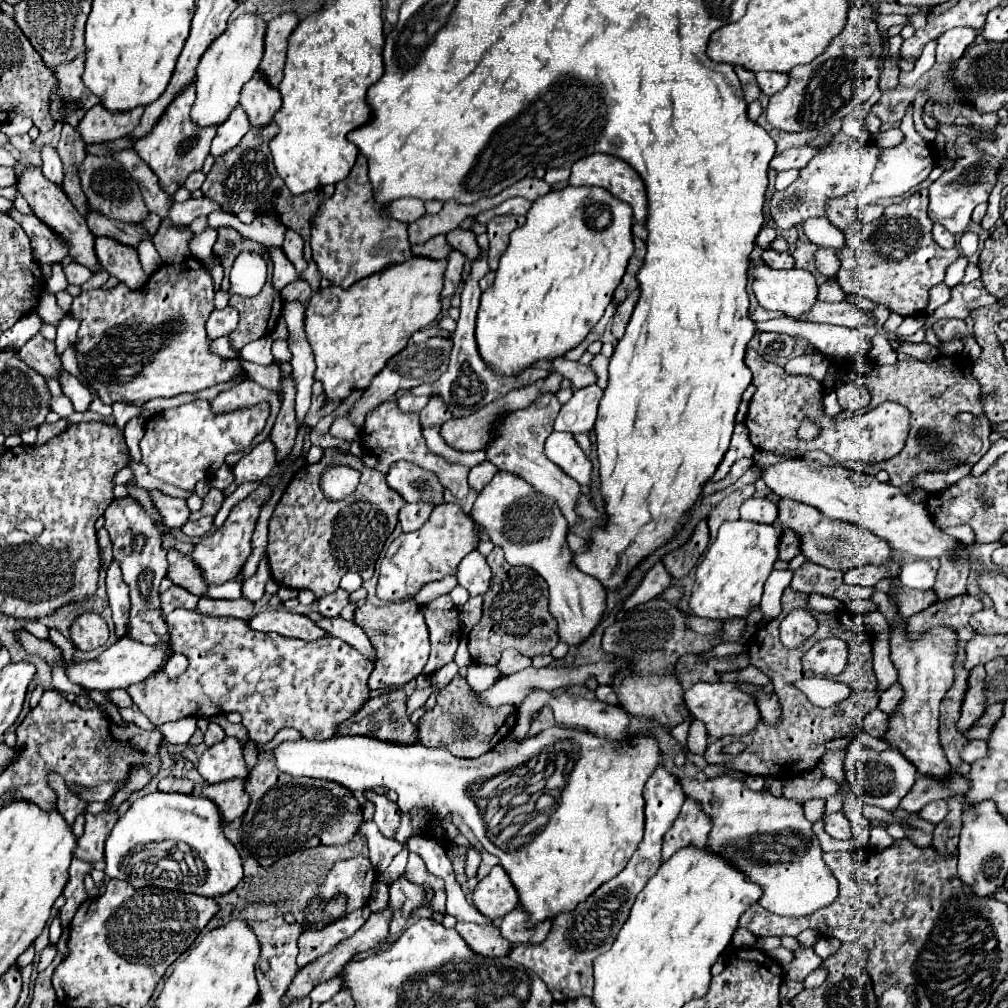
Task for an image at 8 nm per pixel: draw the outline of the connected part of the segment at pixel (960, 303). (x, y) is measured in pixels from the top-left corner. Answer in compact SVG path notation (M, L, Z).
M973 280L969 284L959 284L951 290L951 302L937 308L931 316L925 316L923 327L911 336L901 338L903 342L921 343L925 341L925 331L935 324L939 318L967 318L971 310L987 304L995 304L997 298L987 292L981 280Z

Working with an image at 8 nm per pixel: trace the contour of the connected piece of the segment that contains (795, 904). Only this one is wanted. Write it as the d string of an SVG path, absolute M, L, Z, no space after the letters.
M725 774L705 782L681 780L683 792L699 800L713 818L707 848L763 886L759 904L782 916L806 916L828 906L837 896L837 880L823 862L819 838L805 818L803 806L771 792L753 792L741 780Z

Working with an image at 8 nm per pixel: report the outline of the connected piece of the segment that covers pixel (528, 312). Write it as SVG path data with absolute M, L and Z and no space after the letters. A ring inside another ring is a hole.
M565 186L563 190L551 190L549 194L539 196L531 204L527 222L511 232L511 244L501 256L493 286L481 296L475 334L479 352L487 364L513 376L513 372L519 372L537 360L563 356L589 334L613 300L613 292L621 284L627 260L633 254L631 218L633 212L629 204L597 186Z

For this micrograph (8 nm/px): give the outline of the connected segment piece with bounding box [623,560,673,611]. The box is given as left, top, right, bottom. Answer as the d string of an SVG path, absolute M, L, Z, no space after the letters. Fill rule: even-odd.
M659 560L659 562L645 574L645 578L643 578L641 586L635 590L635 594L624 602L623 609L625 611L632 610L637 604L647 602L647 600L659 596L659 594L671 584L671 580L673 580L673 576L665 570L663 562Z

